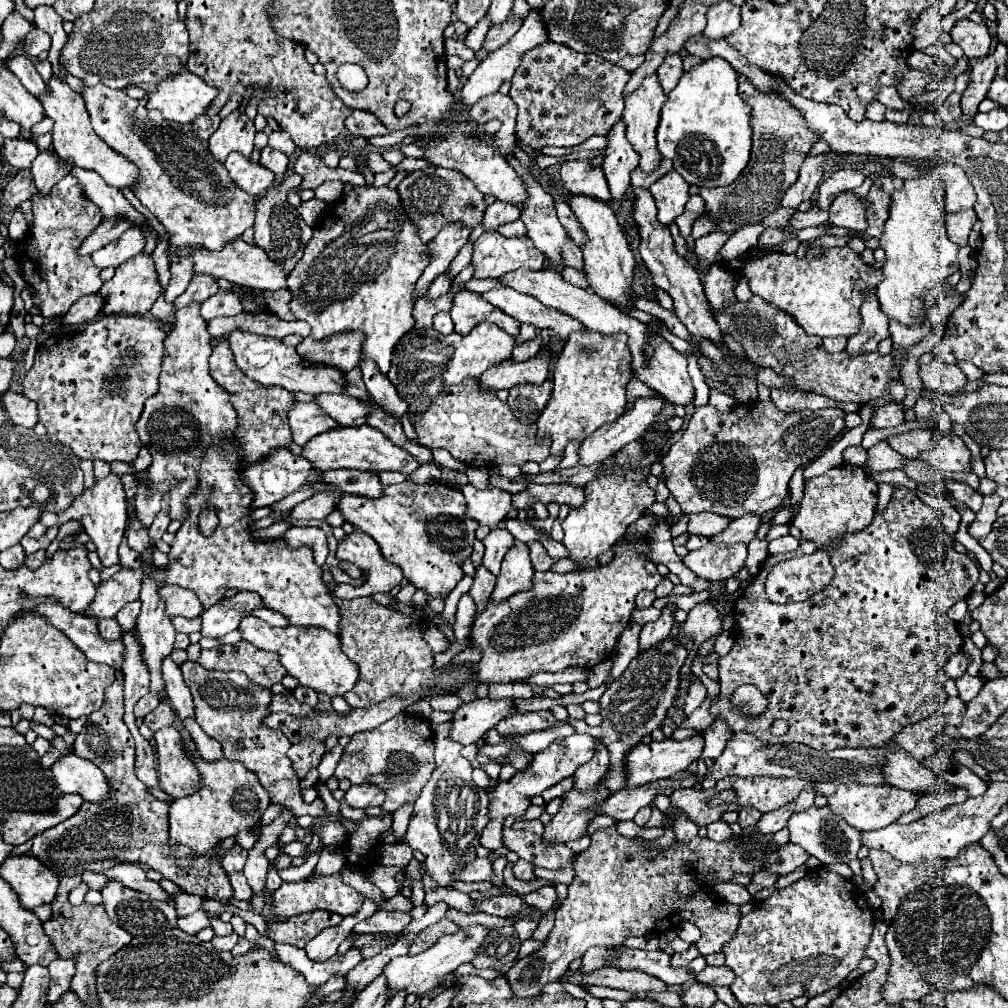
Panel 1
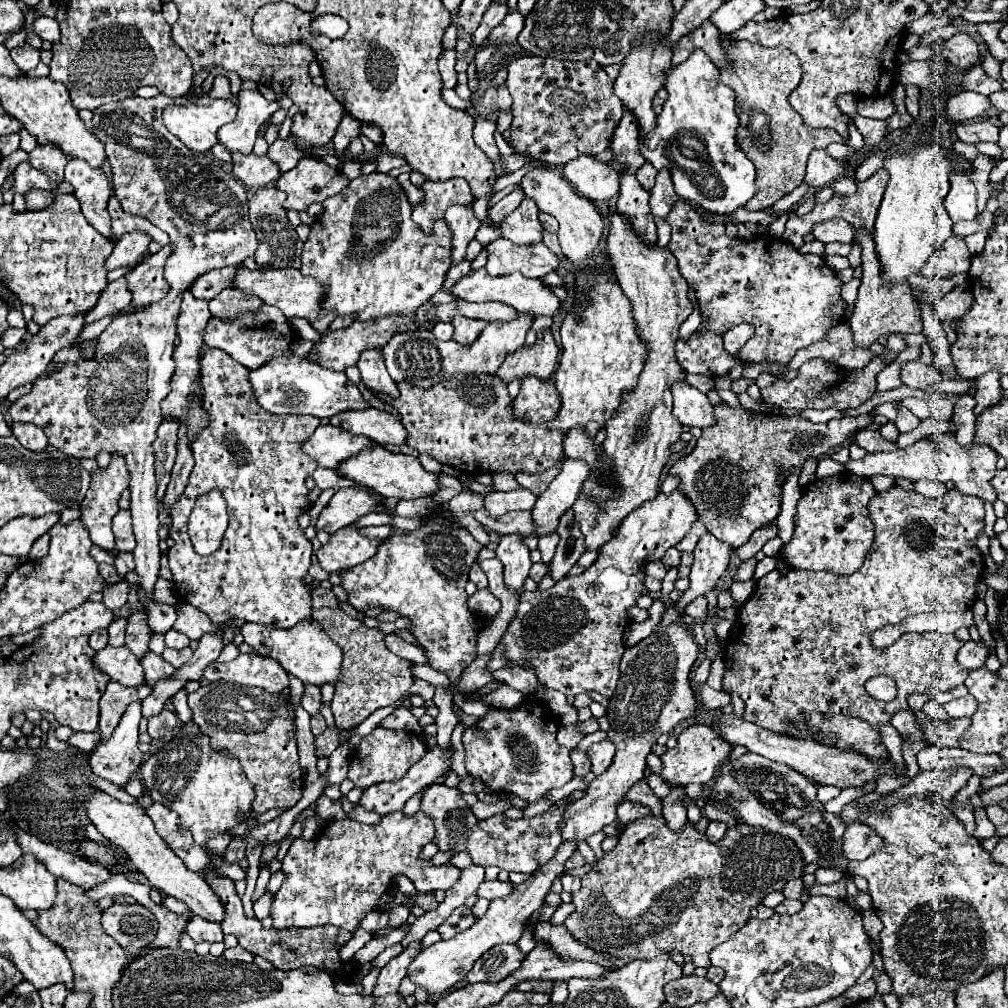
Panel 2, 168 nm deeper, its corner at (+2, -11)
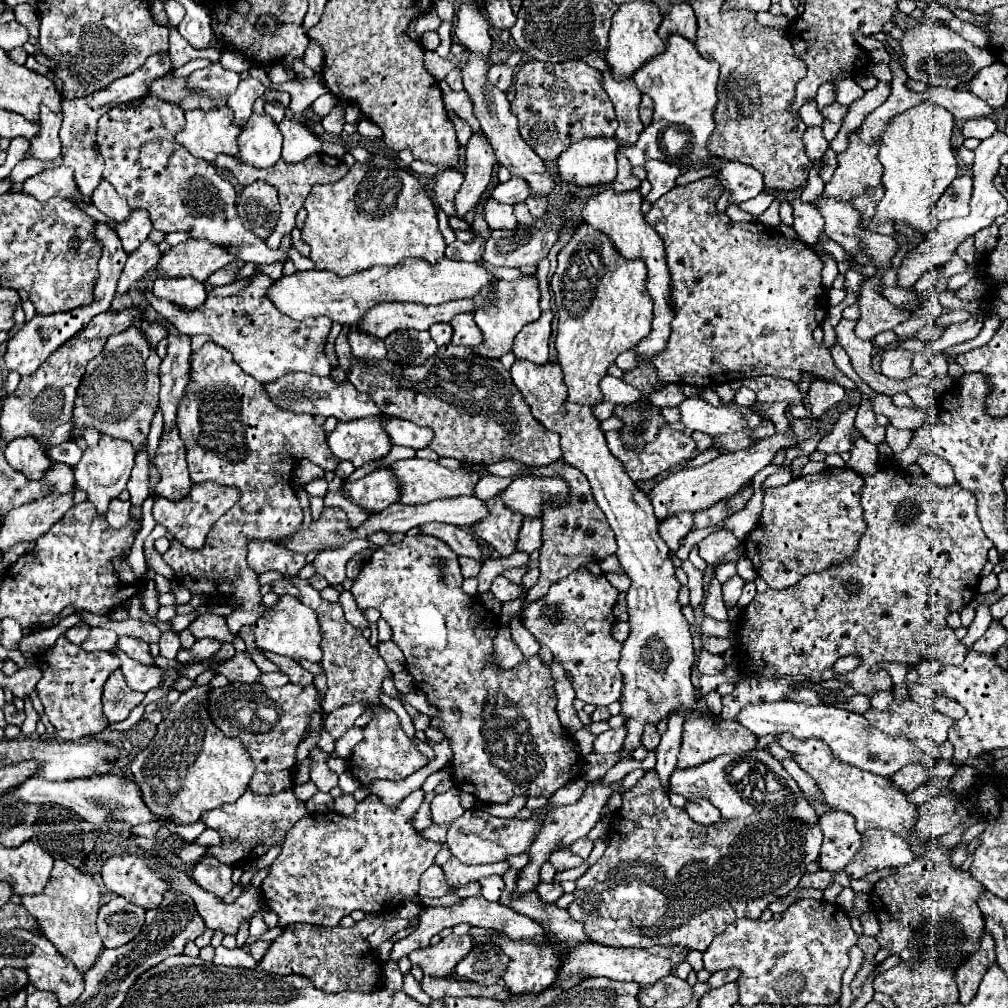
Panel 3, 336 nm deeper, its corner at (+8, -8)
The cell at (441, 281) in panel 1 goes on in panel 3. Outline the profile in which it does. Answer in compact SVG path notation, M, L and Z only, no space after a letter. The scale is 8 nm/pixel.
M480 234L468 243L456 240L446 247L445 256L456 261L478 262L484 253L485 242Z

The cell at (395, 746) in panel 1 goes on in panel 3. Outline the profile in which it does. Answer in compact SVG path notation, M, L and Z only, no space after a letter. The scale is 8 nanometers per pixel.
M392 710L378 712L364 728L364 740L354 748L350 756L350 774L358 778L362 784L370 784L378 778L386 780L404 780L406 776L414 774L416 770L424 768L428 758L414 746L414 742L406 736L400 726L398 716Z

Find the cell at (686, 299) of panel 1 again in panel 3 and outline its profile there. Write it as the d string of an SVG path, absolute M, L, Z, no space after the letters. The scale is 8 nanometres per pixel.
M624 154L618 156L618 176L612 182L612 188L616 192L628 192L636 190L640 186L640 180L632 174L632 164L628 164L628 158Z

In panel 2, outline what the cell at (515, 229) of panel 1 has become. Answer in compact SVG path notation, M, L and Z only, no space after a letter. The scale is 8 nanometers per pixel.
M482 225L480 229L478 229L478 233L476 233L476 239L482 243L482 245L488 245L490 241L494 241L494 239L500 239L502 237L502 229L500 227L492 227L492 225Z

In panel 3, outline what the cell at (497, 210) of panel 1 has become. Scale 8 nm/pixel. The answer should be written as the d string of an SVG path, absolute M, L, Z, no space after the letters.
M512 176L508 182L498 184L492 196L502 204L518 204L528 198L528 184L524 184L524 180L520 180L520 178Z

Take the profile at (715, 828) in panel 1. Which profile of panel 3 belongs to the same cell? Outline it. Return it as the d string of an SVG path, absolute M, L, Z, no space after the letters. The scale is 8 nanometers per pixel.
M688 800L684 810L692 820L700 824L714 824L716 820L720 820L720 810L712 806L710 800Z

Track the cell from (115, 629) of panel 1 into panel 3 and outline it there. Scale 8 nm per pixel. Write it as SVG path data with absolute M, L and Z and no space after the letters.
M76 624L76 626L72 626L72 628L68 628L66 630L66 638L72 642L72 644L82 644L86 638L88 638L88 632L90 632L90 626L86 626L86 624Z

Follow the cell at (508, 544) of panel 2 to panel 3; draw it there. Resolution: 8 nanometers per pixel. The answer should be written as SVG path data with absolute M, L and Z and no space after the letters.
M500 496L484 500L484 504L488 508L488 516L472 524L472 532L476 534L476 538L498 550L502 556L514 554L518 530L522 526L524 516L512 512L506 504L502 504Z

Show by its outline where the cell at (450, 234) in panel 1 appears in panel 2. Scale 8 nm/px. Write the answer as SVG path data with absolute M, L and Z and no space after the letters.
M448 207L444 221L452 233L452 265L458 265L466 257L466 247L474 239L480 221L476 219L472 207Z

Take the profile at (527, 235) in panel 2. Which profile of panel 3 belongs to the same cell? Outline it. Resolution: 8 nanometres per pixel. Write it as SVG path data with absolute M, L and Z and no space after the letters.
M492 198L486 200L482 214L484 214L484 220L488 222L488 226L492 230L496 230L496 228L516 228L516 224L518 224L518 220L512 212L512 206L500 204L498 200L492 200Z

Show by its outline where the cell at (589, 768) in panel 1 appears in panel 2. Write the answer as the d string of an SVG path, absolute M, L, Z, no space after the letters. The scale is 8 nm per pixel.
M610 741L594 743L588 749L588 757L592 761L592 773L598 777L598 775L602 775L610 767L612 757L614 757L614 745Z

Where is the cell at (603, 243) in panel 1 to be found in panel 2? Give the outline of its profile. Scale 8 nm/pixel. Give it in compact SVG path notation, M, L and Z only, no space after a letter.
M538 167L538 169L532 169L530 173L526 173L520 187L528 197L532 197L536 201L540 211L550 213L558 219L558 223L560 223L558 241L560 241L562 253L574 265L580 265L590 255L594 255L594 249L598 249L598 243L602 241L602 235L604 235L604 219L592 201L574 193L574 189L570 189L566 179L560 177L560 173L556 169L548 169L548 167Z

